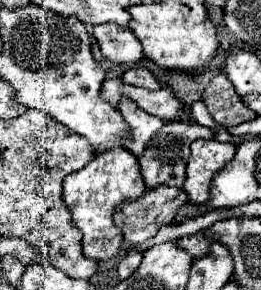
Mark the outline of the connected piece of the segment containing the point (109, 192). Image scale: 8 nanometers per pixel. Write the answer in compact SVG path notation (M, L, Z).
M107 149L89 161L81 171L69 173L63 181L63 199L73 215L73 223L83 233L83 255L95 261L105 261L117 255L123 241L121 229L113 223L115 205L137 199L145 191L145 181L141 177L139 161L125 149Z

